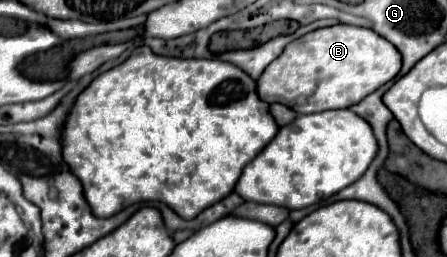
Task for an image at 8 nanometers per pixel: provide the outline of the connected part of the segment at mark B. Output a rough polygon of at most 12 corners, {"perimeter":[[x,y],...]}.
{"perimeter":[[336,24],[264,70],[258,96],[296,114],[346,108],[390,82],[398,48]]}

